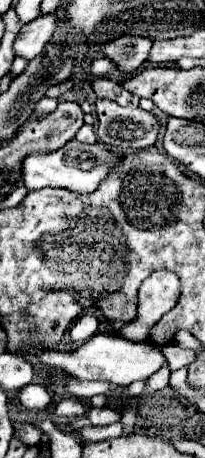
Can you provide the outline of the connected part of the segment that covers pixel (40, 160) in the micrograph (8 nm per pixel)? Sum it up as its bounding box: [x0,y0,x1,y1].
[23,139,119,193]

